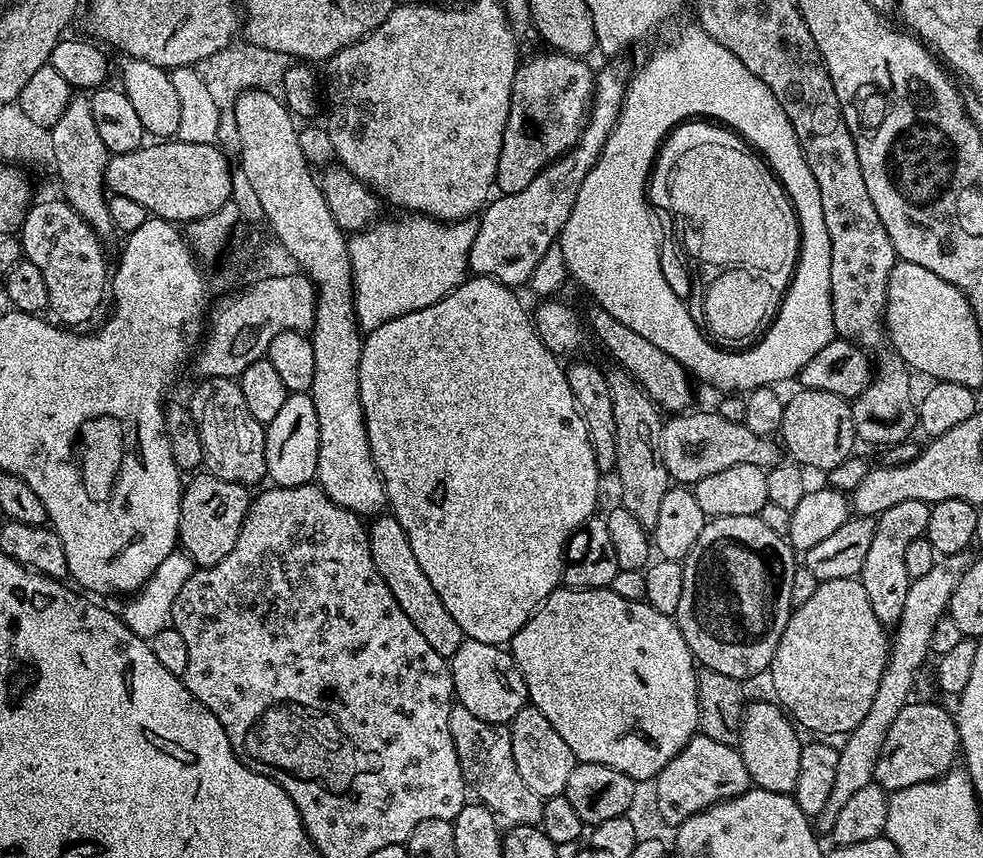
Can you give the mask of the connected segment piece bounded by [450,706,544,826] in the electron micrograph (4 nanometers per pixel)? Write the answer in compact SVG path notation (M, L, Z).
M454 706L450 710L450 738L454 738L454 750L458 754L458 766L462 766L464 783L479 803L496 813L505 825L539 826L544 800L522 782L522 774L518 774L518 766L514 766L514 750L505 725L482 722L482 718L474 718L470 710Z

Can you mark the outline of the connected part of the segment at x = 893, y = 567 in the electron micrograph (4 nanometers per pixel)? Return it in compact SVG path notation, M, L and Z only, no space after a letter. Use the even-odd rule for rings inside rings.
M913 500L898 502L898 506L890 506L890 510L875 517L870 551L866 553L866 562L858 579L866 590L866 598L870 598L874 615L885 626L895 625L896 621L900 620L902 605L906 602L910 583L906 574L906 546L910 546L910 542L921 539L927 533L929 522L930 505Z

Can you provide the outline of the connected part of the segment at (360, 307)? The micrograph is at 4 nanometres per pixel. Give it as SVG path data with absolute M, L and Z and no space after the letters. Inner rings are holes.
M412 214L407 218L409 220L381 219L348 236L352 289L356 295L356 321L365 333L372 332L394 318L402 318L426 306L434 306L434 302L446 298L446 294L450 294L459 284L469 279L468 259L474 246L474 238L478 234L479 219L441 222L433 220L431 216L419 214Z

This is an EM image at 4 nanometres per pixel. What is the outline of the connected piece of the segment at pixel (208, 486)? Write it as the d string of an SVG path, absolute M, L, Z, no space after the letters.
M211 474L193 475L193 480L183 485L180 493L180 513L178 514L178 530L180 531L179 547L188 555L196 568L209 568L230 550L234 550L234 542L238 542L238 534L248 516L250 503L249 489L238 482L226 482L226 478L218 478Z

